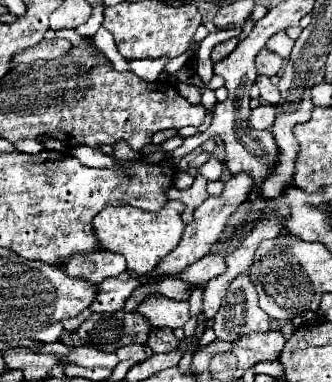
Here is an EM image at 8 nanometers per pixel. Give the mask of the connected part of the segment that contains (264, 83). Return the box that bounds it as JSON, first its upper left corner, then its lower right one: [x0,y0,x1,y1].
[257,75,279,105]

